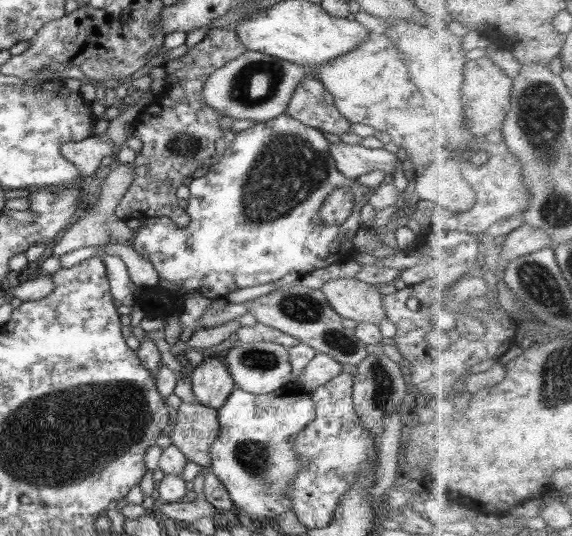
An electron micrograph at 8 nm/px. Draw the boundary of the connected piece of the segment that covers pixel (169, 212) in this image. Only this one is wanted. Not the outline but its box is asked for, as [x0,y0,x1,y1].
[116,27,246,227]

